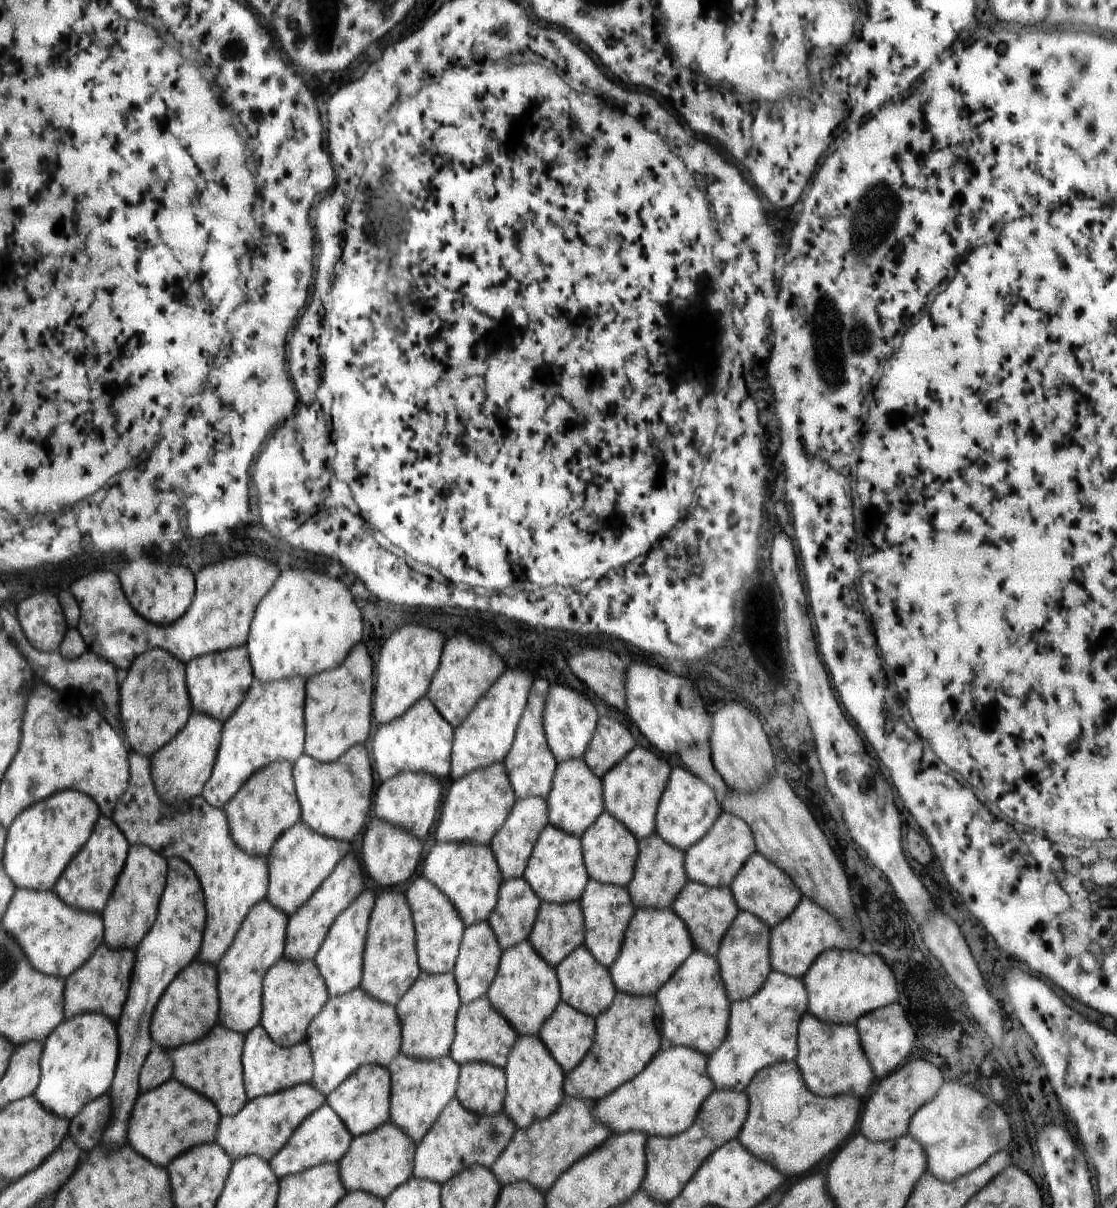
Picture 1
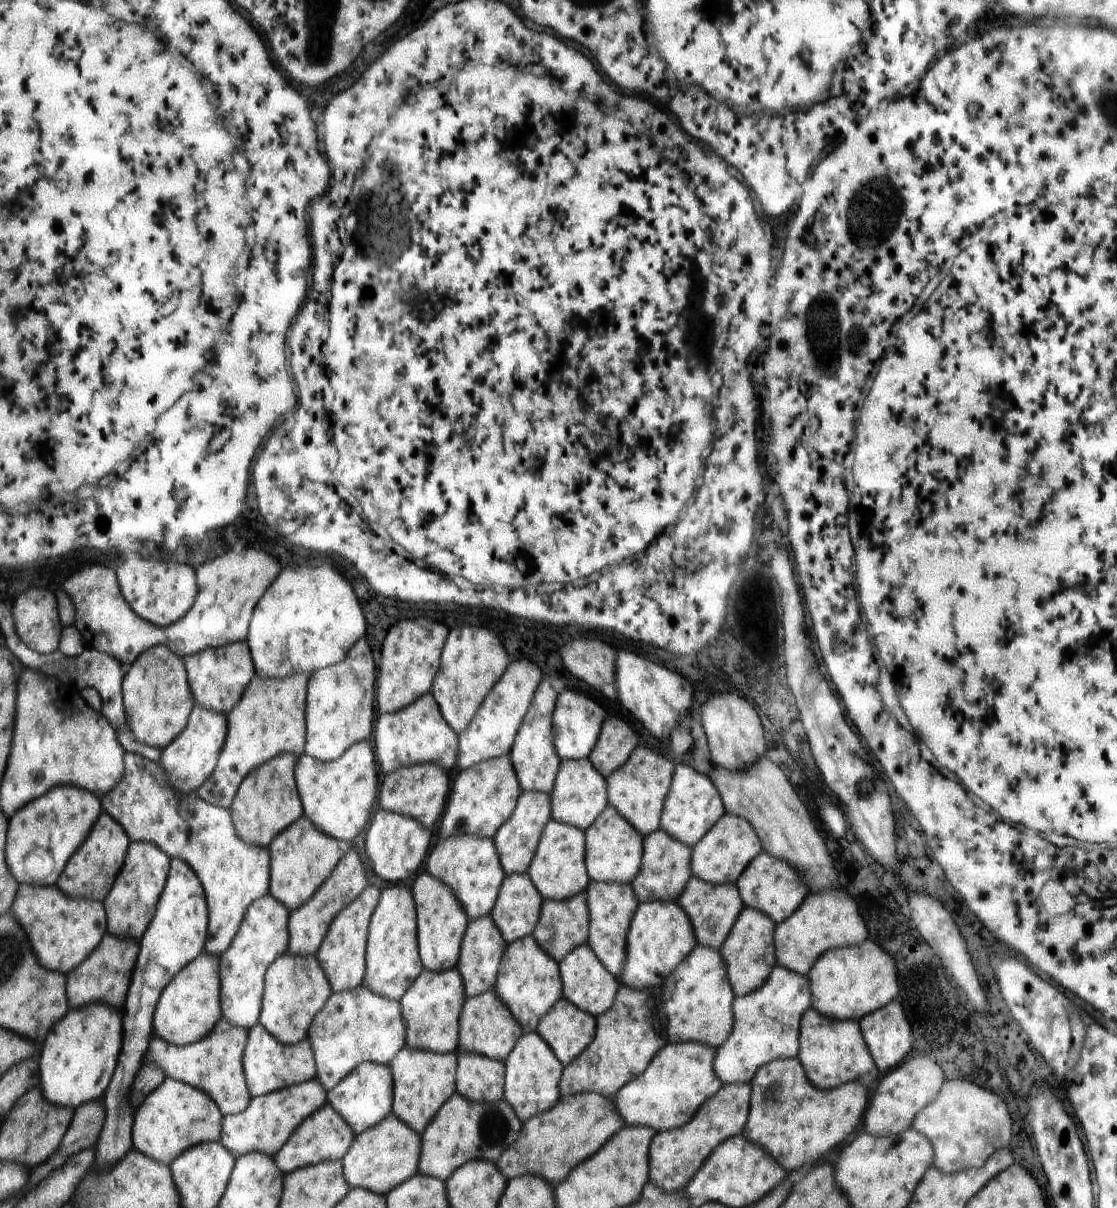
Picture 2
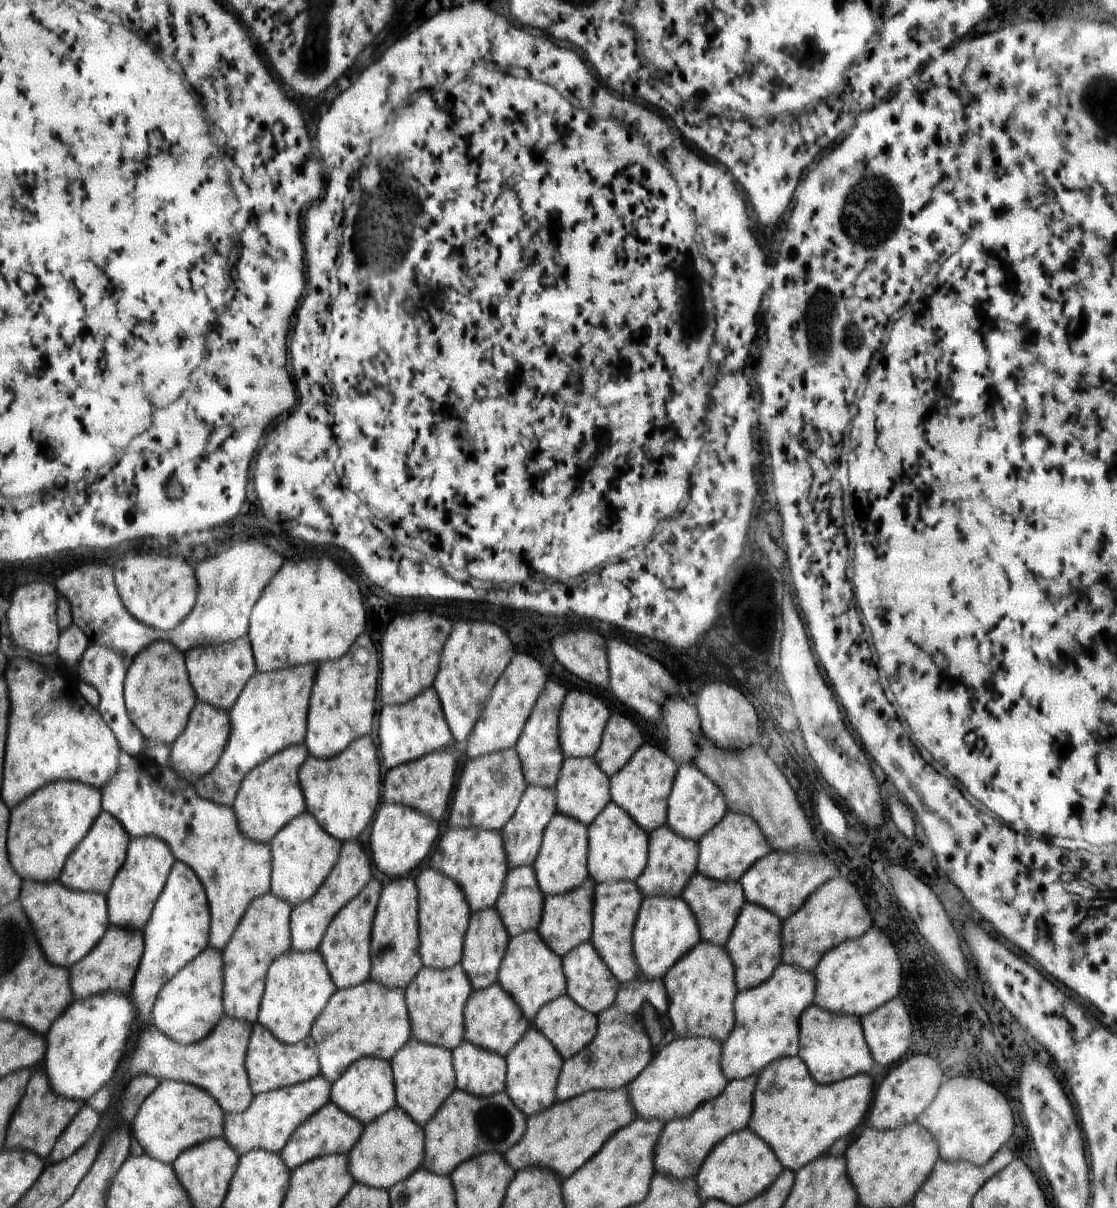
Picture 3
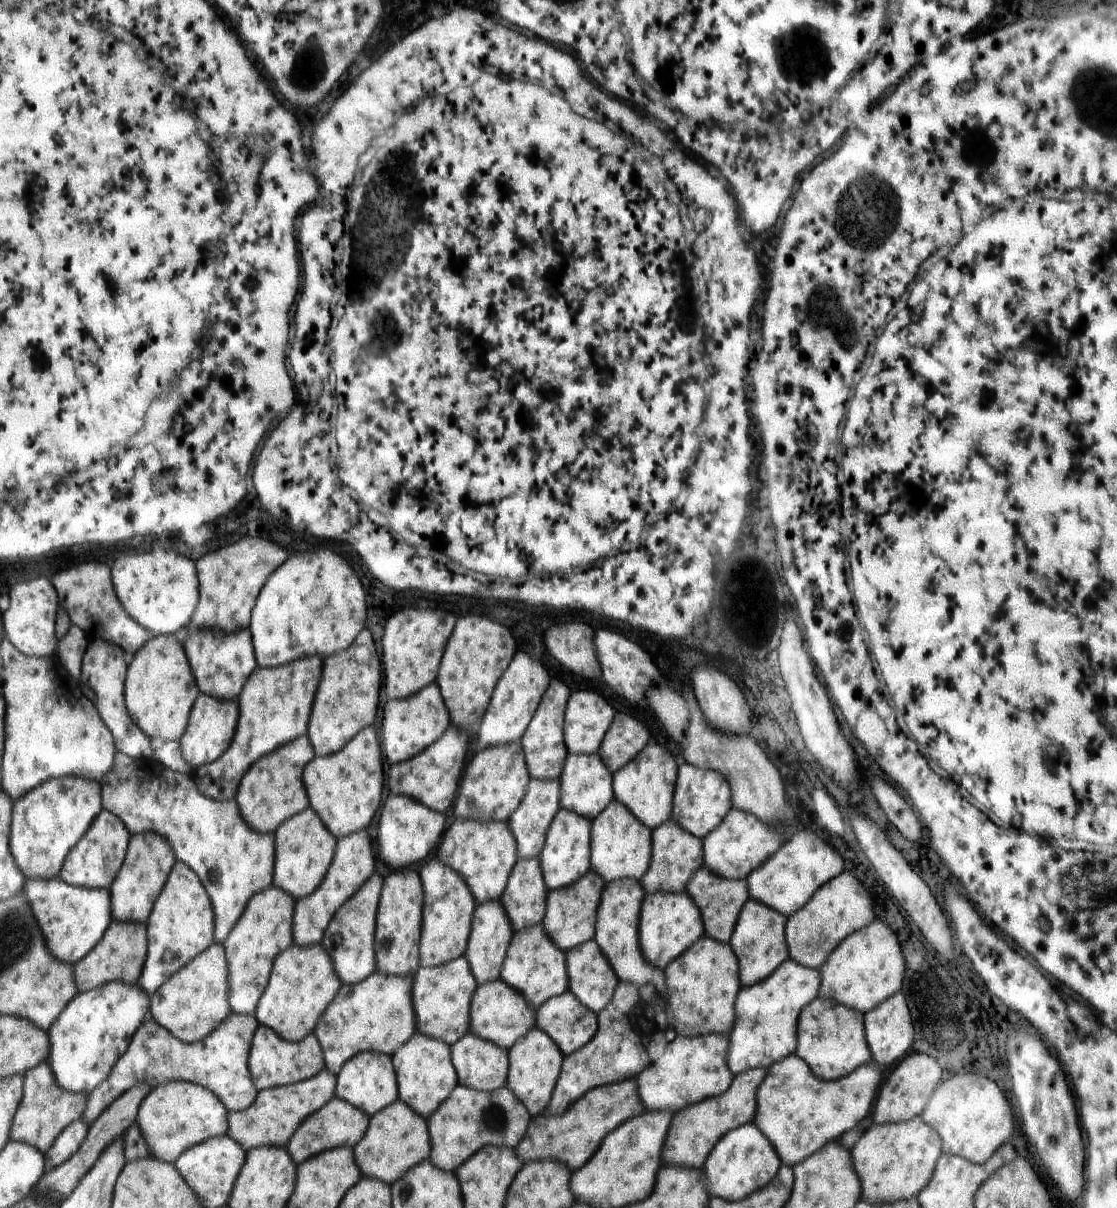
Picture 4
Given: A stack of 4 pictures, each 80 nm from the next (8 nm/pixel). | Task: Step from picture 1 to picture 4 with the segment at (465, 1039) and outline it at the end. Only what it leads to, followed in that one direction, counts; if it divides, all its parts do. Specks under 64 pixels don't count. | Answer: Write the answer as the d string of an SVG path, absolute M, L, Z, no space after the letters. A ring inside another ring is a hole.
M501 978L477 986L469 1011L470 1032L507 1051L524 1039L537 1024L536 1010L529 1006L517 989L510 987Z

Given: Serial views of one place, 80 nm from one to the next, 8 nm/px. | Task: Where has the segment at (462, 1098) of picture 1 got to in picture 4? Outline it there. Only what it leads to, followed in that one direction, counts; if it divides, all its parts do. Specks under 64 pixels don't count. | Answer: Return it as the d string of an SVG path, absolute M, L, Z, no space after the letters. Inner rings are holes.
M472 1032L451 1048L460 1084L475 1091L492 1092L508 1083L509 1051Z

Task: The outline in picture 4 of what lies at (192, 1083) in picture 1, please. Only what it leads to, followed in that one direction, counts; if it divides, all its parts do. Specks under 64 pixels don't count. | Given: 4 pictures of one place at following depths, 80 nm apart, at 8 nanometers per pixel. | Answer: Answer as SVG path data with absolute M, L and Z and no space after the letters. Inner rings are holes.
M230 1013L204 1041L186 1043L178 1040L169 1029L159 1025L152 1016L146 1016L134 1033L128 1050L117 1060L112 1074L88 1095L82 1118L91 1125L122 1094L138 1083L146 1083L153 1089L158 1085L180 1080L209 1088L229 1111L245 1111L256 1102L258 1093L249 1071L249 1052L259 1025L254 1015Z

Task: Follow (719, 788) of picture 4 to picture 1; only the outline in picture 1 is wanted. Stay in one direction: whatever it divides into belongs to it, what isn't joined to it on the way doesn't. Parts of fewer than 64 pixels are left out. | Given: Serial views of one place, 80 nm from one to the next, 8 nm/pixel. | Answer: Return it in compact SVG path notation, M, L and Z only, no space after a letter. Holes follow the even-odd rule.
M676 766L673 768L673 774L669 776L669 784L658 803L655 834L661 836L670 846L686 853L691 846L706 836L720 813L722 813L722 806L717 800L714 788L695 773Z

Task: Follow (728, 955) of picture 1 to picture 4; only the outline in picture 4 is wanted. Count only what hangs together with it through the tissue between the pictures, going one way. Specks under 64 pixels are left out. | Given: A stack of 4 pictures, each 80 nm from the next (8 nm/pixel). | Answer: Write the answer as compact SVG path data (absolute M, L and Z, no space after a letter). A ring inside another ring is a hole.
M750 899L750 904L744 903L743 907L746 912L742 912L742 920L737 920L738 932L733 932L734 940L730 939L729 945L737 955L741 986L752 987L768 979L789 958L788 938L785 936L788 917L754 899Z

